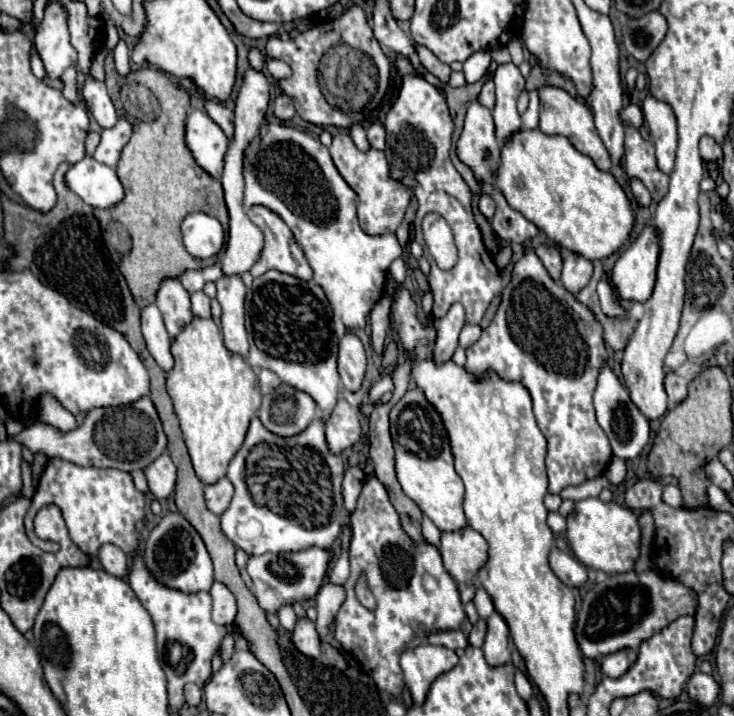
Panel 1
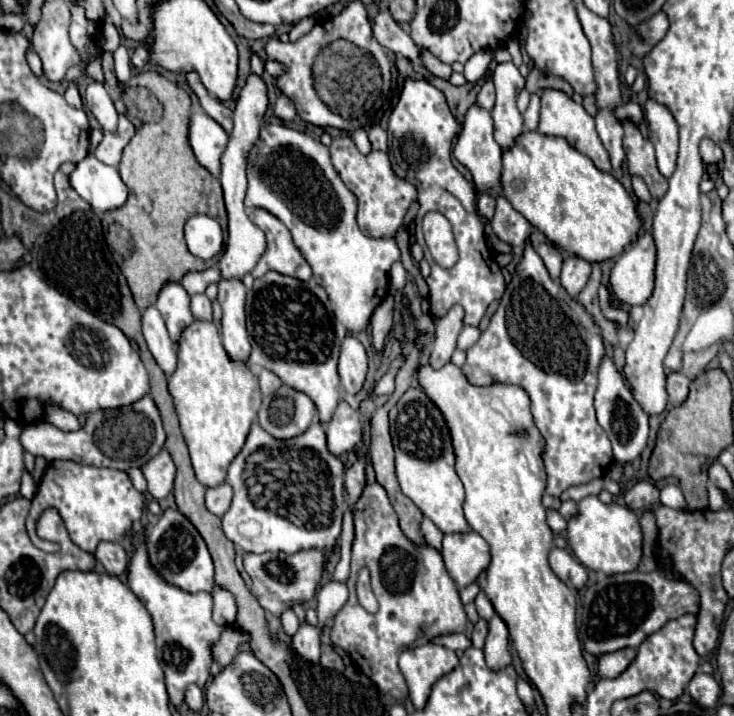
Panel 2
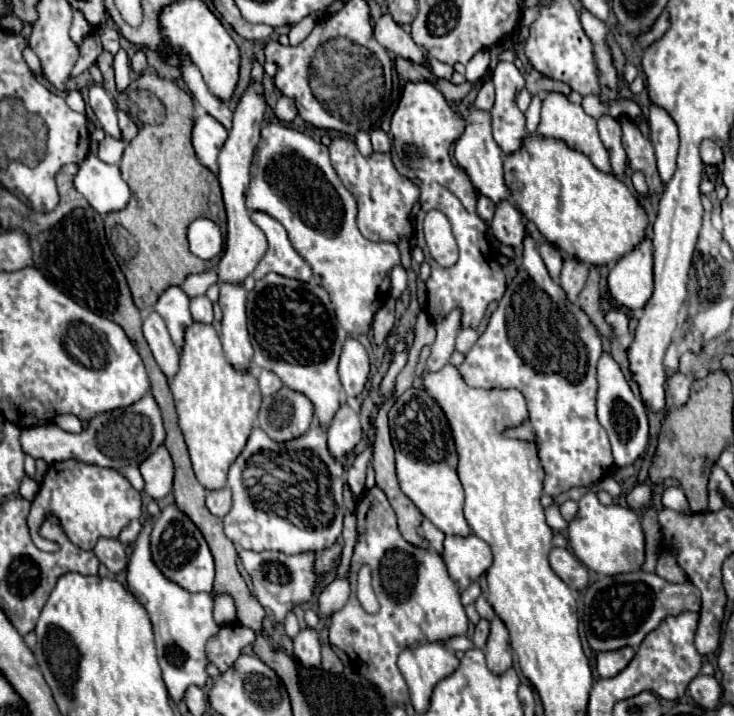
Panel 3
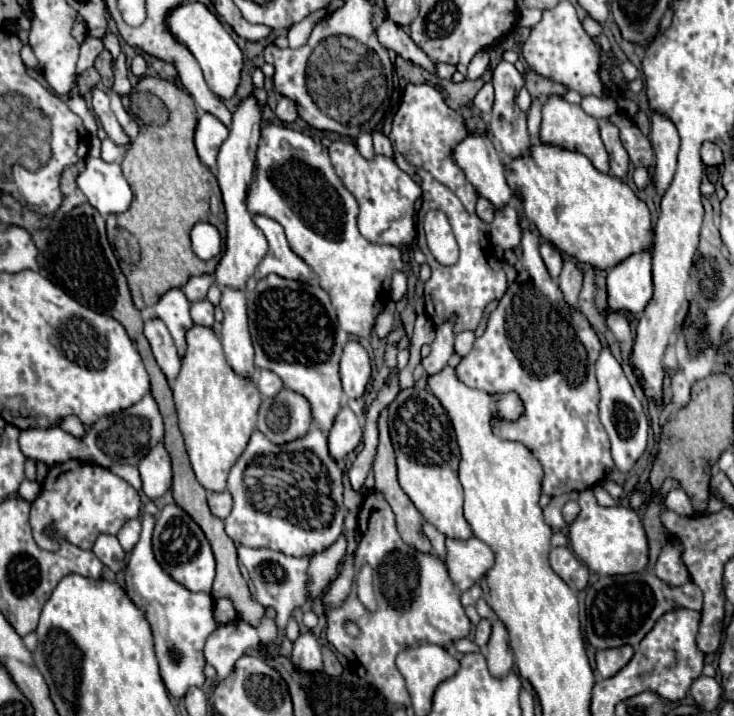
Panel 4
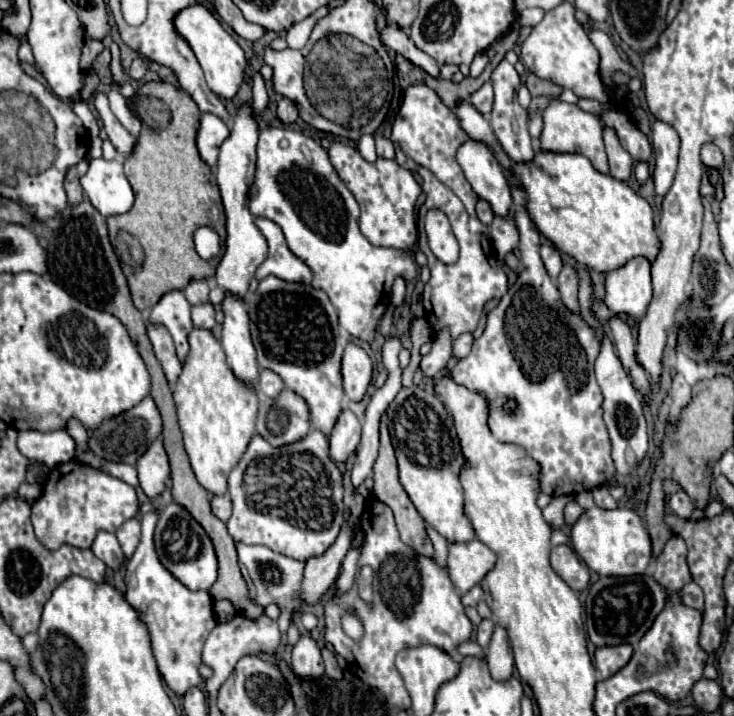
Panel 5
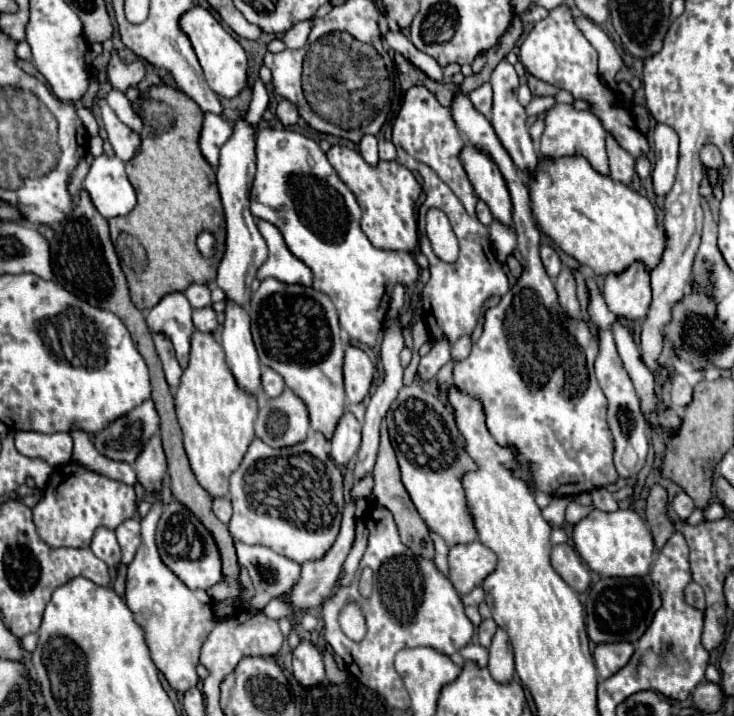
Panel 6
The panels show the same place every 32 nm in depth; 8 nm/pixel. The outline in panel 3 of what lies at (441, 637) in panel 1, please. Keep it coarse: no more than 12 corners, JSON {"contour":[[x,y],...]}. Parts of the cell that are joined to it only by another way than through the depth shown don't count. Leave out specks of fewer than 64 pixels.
{"contour":[[452,636],[442,644],[452,650],[474,648],[466,636]]}

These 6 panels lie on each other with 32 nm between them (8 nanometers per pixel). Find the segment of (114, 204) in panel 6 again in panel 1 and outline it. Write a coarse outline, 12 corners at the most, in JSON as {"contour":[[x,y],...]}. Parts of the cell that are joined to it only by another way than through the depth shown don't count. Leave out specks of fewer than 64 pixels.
{"contour":[[84,156],[66,186],[94,208],[124,198],[116,170]]}

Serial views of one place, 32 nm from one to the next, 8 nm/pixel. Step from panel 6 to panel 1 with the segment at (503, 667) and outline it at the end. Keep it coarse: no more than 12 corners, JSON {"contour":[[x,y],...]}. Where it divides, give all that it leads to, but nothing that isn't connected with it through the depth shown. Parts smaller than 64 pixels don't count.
{"contour":[[488,620],[484,656],[492,666],[510,662],[512,644],[506,620]]}

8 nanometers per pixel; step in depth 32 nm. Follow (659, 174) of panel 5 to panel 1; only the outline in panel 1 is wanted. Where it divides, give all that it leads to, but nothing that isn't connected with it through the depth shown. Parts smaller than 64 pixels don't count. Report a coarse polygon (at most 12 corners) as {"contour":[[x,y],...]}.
{"contour":[[646,96],[642,112],[656,146],[658,168],[674,168],[676,116],[666,102]]}

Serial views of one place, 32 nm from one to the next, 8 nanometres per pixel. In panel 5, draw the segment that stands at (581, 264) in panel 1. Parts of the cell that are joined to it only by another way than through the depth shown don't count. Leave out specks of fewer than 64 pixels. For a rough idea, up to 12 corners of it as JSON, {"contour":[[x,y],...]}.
{"contour":[[564,264],[558,276],[562,302],[578,312],[578,278],[576,268]]}

